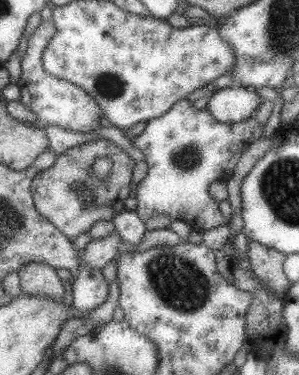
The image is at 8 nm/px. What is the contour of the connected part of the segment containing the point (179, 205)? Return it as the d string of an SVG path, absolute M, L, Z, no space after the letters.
M187 99L175 102L167 113L146 121L145 129L139 136L133 137L127 128L119 128L123 135L133 142L145 157L147 175L135 186L136 207L134 211L141 221L159 214L168 214L170 220L182 220L190 225L193 230L209 230L215 226L225 224L225 217L217 209L217 202L208 194L209 186L221 178L223 174L229 174L241 154L253 141L261 138L263 125L259 125L253 117L244 122L224 124L214 120L207 109L197 110Z

